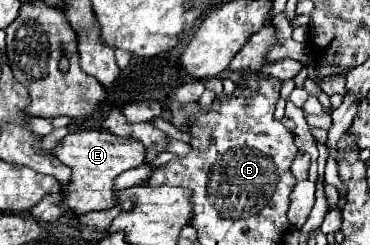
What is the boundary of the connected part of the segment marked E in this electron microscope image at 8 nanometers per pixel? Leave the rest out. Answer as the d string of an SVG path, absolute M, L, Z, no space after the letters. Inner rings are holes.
M83 130L83 132L71 132L67 134L55 148L53 156L71 168L71 180L63 188L63 200L61 206L65 212L71 212L73 216L81 216L93 210L105 210L115 204L113 196L113 180L117 174L141 166L145 158L145 148L141 142L121 138L103 130Z

